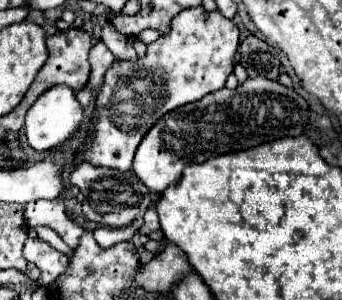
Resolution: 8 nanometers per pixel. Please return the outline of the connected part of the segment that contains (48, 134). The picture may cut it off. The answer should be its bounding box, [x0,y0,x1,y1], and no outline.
[28,87,84,151]

